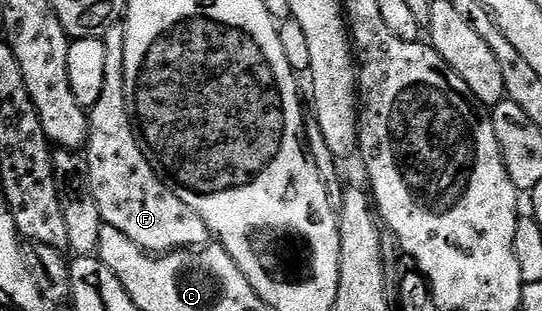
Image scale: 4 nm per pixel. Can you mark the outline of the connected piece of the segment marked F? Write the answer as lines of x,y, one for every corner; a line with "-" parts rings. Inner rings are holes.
112,26
106,29
102,41
105,46
105,86
101,89
101,98
97,98
97,102
89,110
85,145
85,183
91,197
97,202
99,217
110,231
112,228
115,234
129,238
129,242
133,242
148,254
198,250
212,239
211,232
197,213
189,210
189,206
185,206
185,202
181,202
181,198
177,198
177,194
173,194
173,190
167,187
166,180
148,160
131,124
131,115
125,102
125,38
122,27

